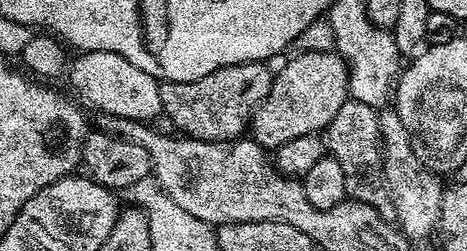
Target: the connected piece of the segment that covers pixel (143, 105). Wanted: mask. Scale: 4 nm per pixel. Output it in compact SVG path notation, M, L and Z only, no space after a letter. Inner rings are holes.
M89 50L76 57L71 59L66 78L67 81L72 81L77 94L75 97L85 107L93 106L94 109L101 110L99 112L101 115L110 118L136 121L150 122L153 121L152 118L156 116L158 118L161 115L159 81L149 73L135 67L134 64L130 64L130 60L105 50Z

